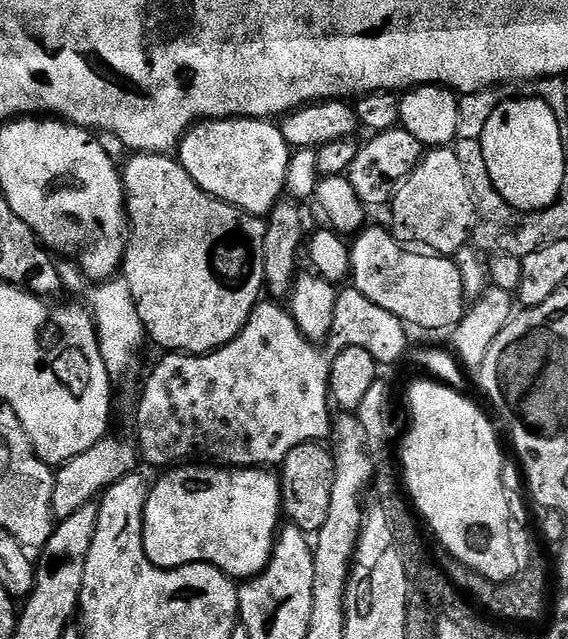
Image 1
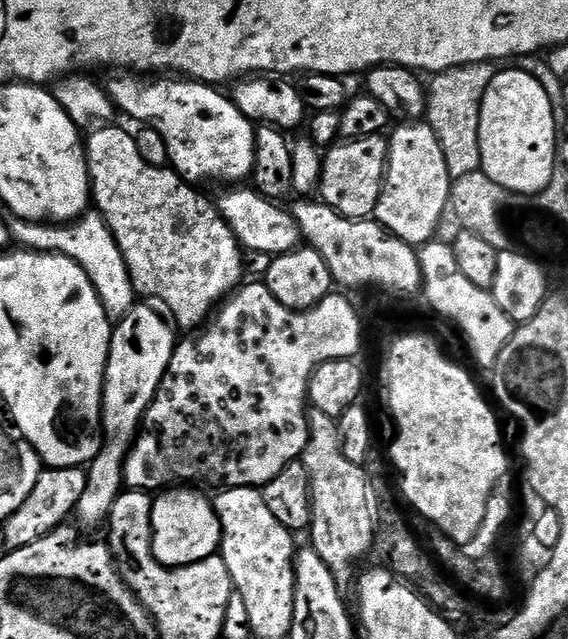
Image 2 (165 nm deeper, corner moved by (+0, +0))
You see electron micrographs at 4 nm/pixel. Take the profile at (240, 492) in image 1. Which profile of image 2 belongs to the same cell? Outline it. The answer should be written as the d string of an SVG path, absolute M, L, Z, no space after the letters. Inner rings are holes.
M173 486L153 499L152 553L163 568L185 568L217 555L220 523L213 501L200 492L192 486Z

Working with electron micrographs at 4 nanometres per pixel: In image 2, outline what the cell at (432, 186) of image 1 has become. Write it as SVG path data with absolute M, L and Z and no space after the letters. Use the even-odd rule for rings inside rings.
M404 122L401 128L394 128L388 136L384 193L380 195L374 216L399 240L423 246L437 235L435 232L444 220L444 211L449 211L454 177L446 166L442 142L438 142L438 134L434 134L430 125L426 122Z

